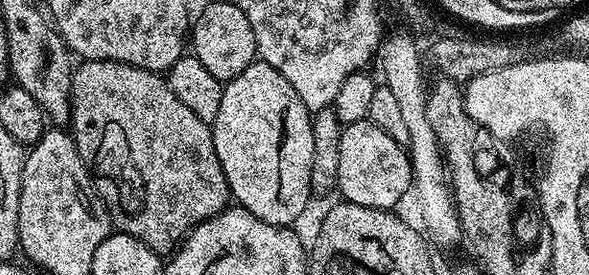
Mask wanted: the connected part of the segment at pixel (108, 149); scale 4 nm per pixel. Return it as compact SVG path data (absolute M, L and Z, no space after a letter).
M82 60L71 72L69 131L87 169L90 186L110 213L112 224L122 234L135 235L149 249L174 252L192 229L229 206L232 194L221 161L217 161L211 124L177 101L162 74L113 61Z

